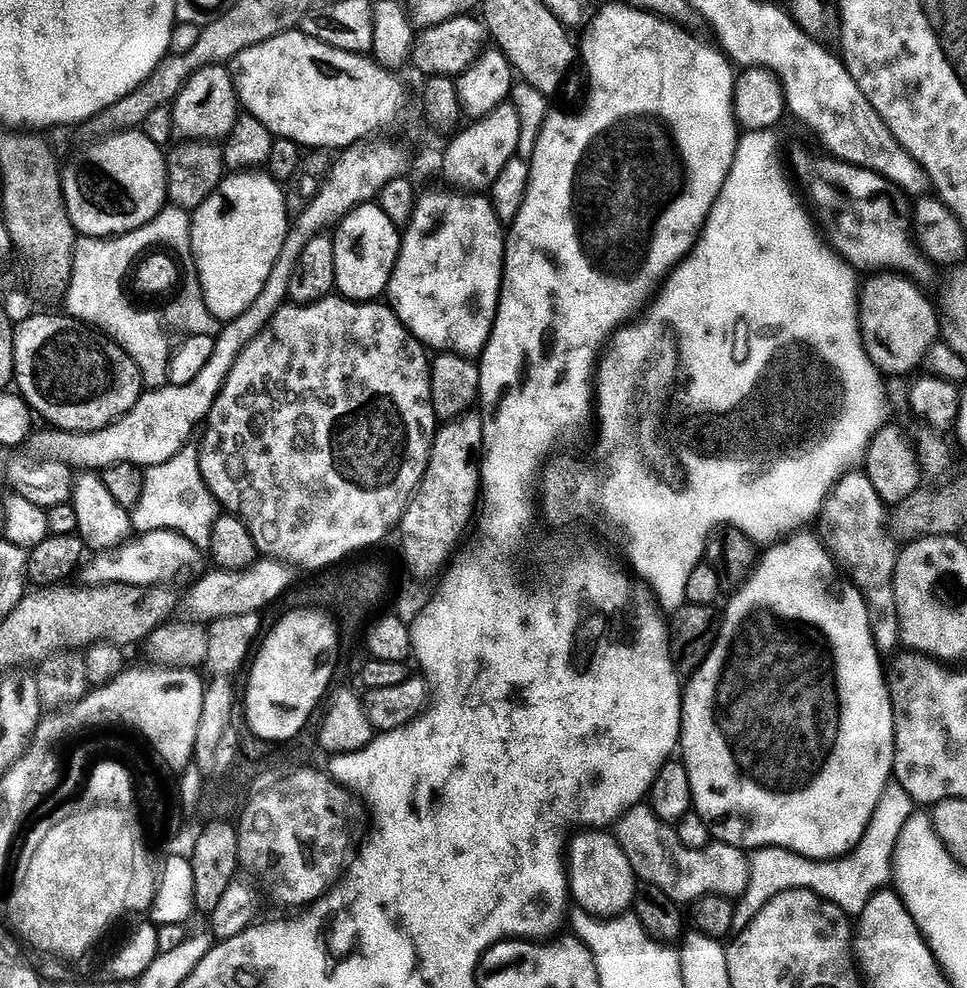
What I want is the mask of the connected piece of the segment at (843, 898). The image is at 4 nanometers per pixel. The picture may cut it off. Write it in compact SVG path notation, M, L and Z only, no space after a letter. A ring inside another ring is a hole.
M899 786L885 787L864 837L852 851L830 860L811 860L785 848L758 848L749 855L750 876L743 896L739 897L734 908L737 925L749 924L780 892L806 890L818 894L831 904L837 904L845 914L859 914L870 902L870 898L885 887L890 880L890 861L894 856L896 840L908 817L913 815L914 802Z

